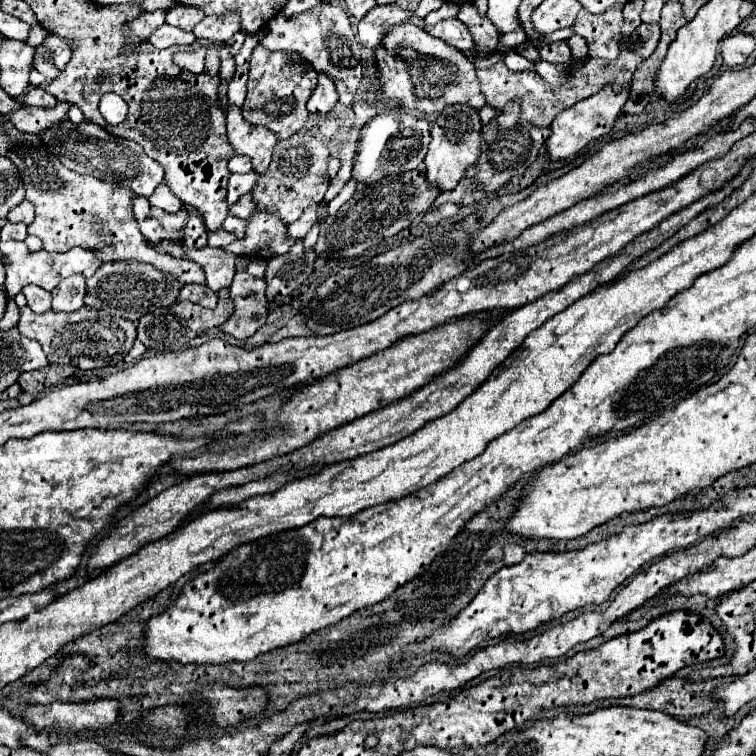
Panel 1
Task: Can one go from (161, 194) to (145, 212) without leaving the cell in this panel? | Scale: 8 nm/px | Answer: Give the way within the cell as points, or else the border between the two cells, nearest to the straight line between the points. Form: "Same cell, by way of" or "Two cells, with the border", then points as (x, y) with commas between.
Two cells, with the border (148, 198), (156, 208), (161, 208), (171, 213), (176, 213), (184, 207)

